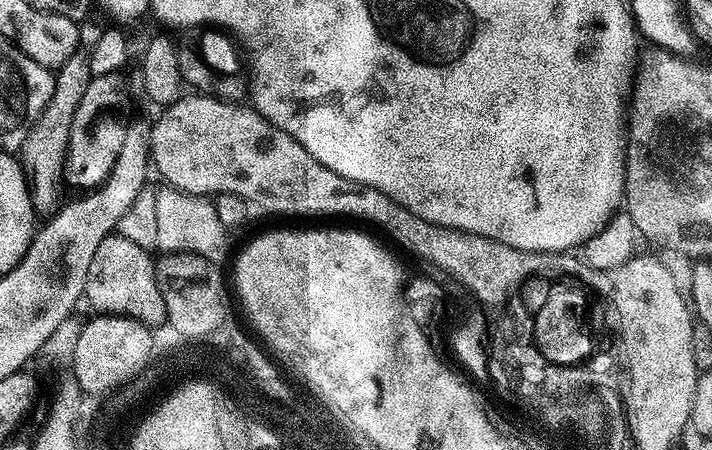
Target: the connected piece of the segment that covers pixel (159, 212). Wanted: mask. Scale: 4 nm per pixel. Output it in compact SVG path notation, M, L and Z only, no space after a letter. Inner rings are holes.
M164 186L157 191L154 201L156 248L161 253L188 253L211 261L215 261L216 256L227 254L229 233L222 226L222 222L218 222L215 209L209 199L191 196L188 192L180 192L176 188Z

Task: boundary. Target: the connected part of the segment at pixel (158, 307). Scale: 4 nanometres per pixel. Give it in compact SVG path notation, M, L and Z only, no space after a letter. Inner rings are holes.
M119 234L106 236L99 243L86 272L83 299L93 308L93 313L125 316L149 326L163 325L168 318L158 290L153 257L148 250Z

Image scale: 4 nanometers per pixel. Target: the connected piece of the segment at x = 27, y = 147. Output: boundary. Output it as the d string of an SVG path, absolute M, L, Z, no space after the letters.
M79 28L79 45L75 48L74 54L67 59L67 62L57 69L55 73L54 93L43 108L42 114L35 120L34 126L23 140L23 146L20 147L18 159L27 180L28 192L31 195L31 204L33 211L43 214L49 213L57 205L58 186L63 175L63 165L65 150L68 148L70 126L73 125L73 116L78 108L82 95L86 92L86 86L91 80L89 70L89 54L94 50L95 43L98 40L92 40L92 44L84 44L84 29Z

